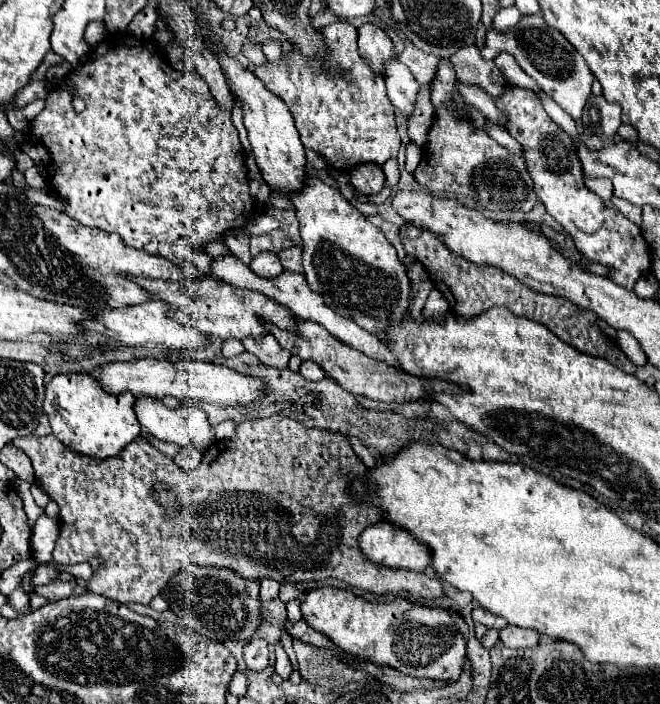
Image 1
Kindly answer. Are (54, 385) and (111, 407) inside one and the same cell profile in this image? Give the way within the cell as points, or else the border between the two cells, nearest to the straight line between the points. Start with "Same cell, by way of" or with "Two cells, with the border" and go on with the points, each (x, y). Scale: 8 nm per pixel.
Same cell, by way of (63, 397), (69, 403), (107, 411)

